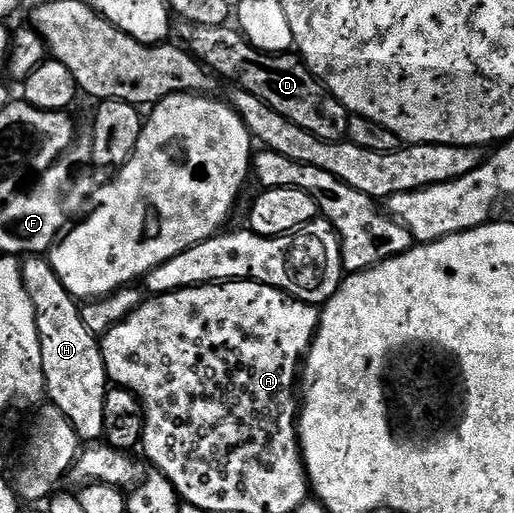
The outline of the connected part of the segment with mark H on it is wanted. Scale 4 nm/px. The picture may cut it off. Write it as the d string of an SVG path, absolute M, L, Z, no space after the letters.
M26 256L21 259L21 263L24 288L28 288L28 300L32 300L36 328L40 336L40 356L46 381L45 397L48 399L49 405L60 408L60 412L64 412L64 416L68 416L72 428L76 428L79 439L83 443L97 443L104 432L104 396L108 389L102 343L95 334L88 332L88 324L84 324L79 303L68 292L68 288L64 288L64 284L60 284L60 276L56 276L49 257Z

